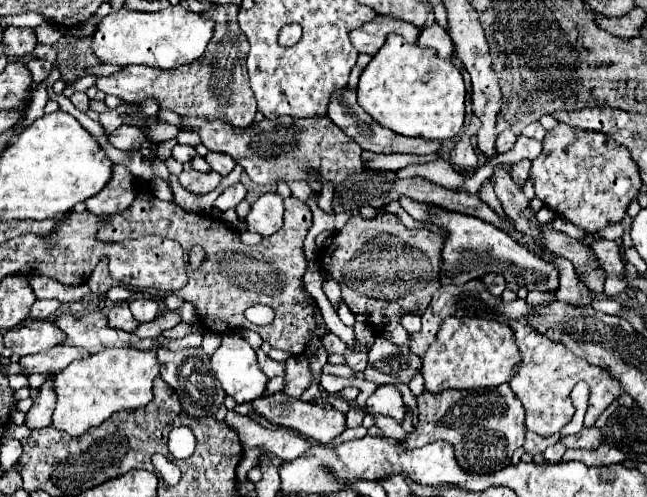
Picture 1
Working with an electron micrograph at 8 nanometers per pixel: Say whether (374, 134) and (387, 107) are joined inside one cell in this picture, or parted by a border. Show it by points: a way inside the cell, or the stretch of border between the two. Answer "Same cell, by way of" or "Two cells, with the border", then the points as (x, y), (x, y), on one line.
Two cells, with the border (356, 89), (358, 103), (373, 120), (376, 120), (383, 128), (401, 134), (402, 137), (417, 138)

